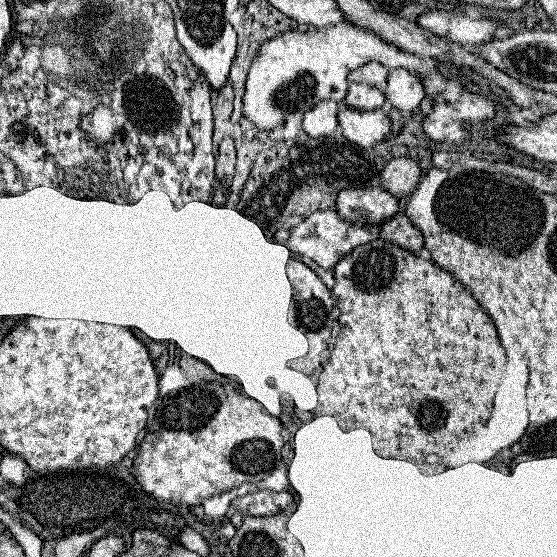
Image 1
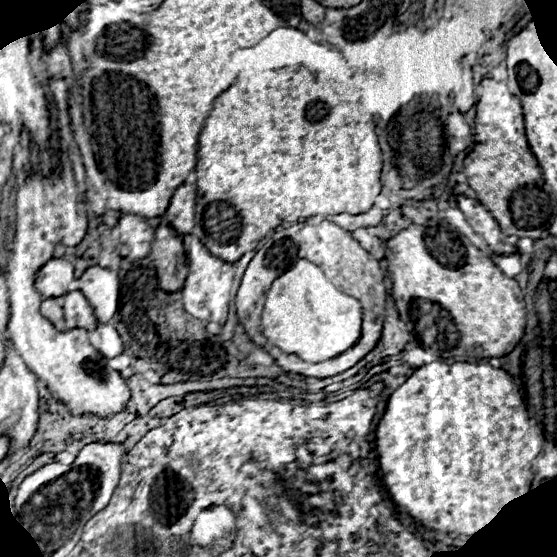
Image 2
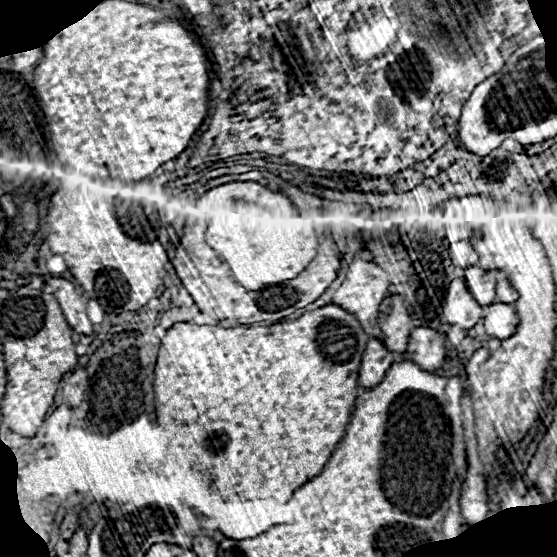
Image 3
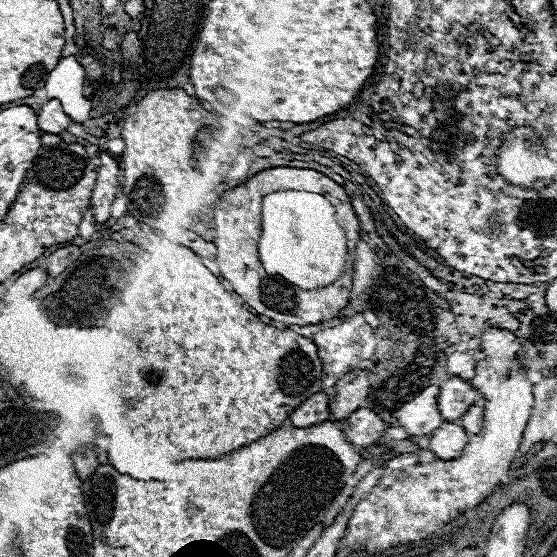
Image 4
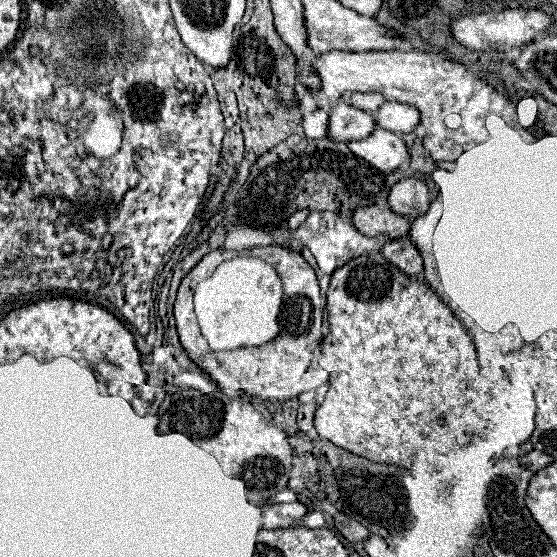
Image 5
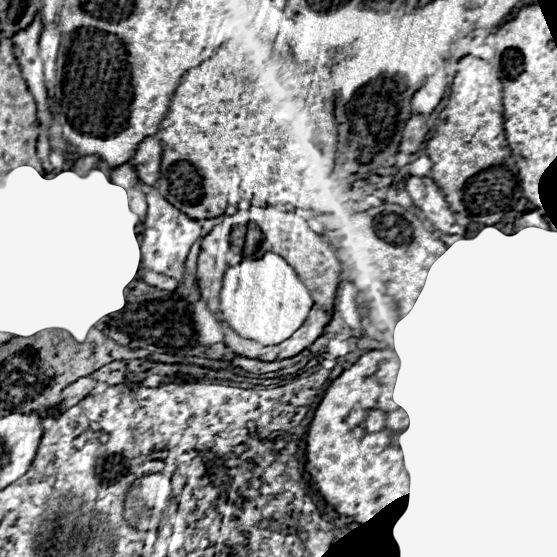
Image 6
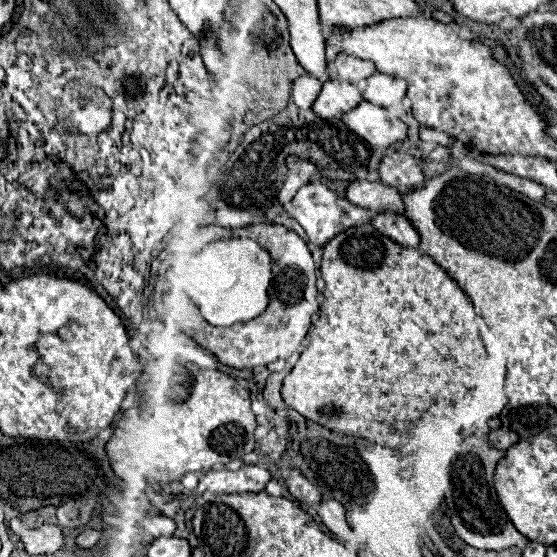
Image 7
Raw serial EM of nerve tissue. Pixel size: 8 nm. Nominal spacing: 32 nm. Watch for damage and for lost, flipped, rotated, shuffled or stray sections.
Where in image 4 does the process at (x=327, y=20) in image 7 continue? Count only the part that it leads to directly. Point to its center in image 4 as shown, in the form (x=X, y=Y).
(x=556, y=401)

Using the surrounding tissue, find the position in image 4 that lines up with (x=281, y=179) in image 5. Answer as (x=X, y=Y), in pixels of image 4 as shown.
(x=416, y=316)

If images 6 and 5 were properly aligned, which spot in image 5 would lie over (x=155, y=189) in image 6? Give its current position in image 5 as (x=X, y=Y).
(x=377, y=251)

